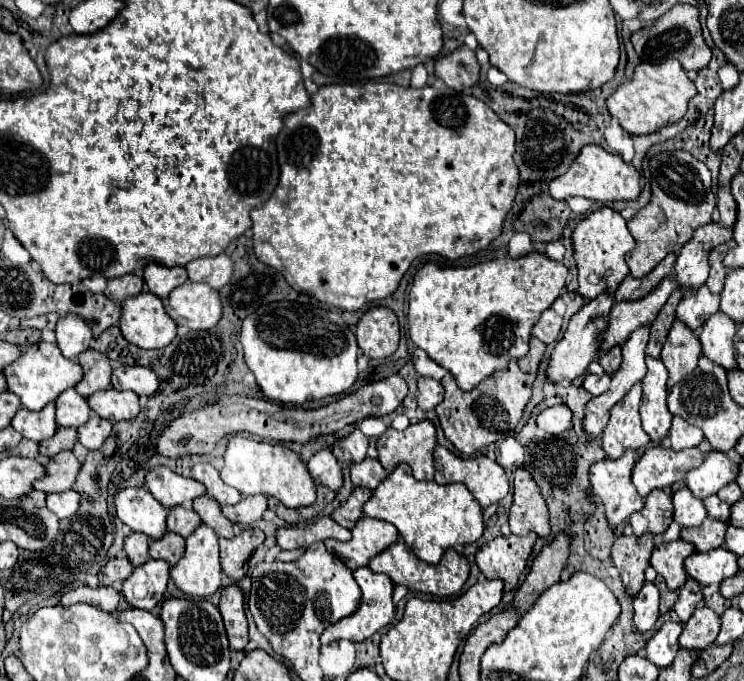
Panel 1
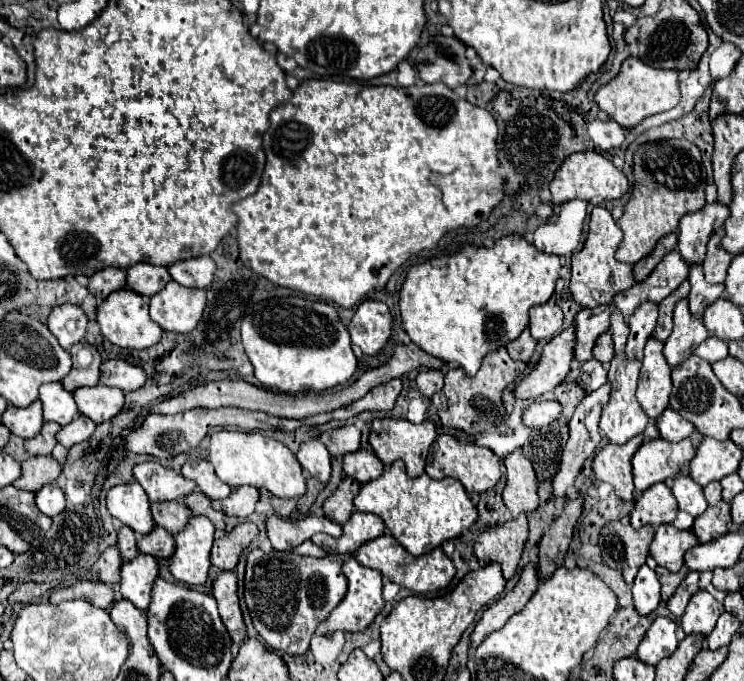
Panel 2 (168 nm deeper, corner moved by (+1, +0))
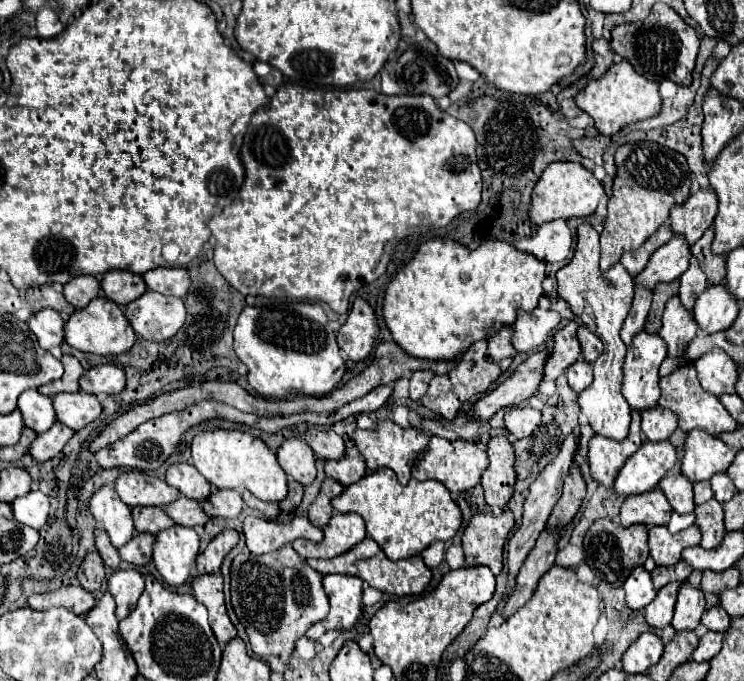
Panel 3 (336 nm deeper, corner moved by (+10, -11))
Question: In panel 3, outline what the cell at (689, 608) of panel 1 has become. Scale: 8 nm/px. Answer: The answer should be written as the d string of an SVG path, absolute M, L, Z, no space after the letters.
M669 583L665 585L657 597L645 607L645 619L651 627L655 629L663 629L665 625L671 623L673 617L673 607L677 601L677 591L679 591L681 583Z

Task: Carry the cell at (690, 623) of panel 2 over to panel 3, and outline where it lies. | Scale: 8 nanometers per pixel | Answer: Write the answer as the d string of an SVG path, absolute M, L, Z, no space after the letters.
M689 583L681 585L675 615L673 615L673 629L679 631L693 631L701 623L701 615L705 613L705 597L703 591L697 587L691 587Z

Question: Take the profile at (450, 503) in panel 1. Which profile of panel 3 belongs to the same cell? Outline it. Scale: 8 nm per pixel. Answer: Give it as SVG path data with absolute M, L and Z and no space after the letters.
M391 469L367 473L367 477L343 489L343 493L333 499L333 507L337 513L361 515L369 537L375 539L393 561L421 555L421 551L435 541L451 541L461 527L461 509L443 483L411 479L403 487Z

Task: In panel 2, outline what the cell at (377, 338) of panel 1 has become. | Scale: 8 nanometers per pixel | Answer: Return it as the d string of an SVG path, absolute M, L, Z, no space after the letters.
M362 300L348 324L352 344L360 346L364 354L376 354L392 334L392 314L384 302Z

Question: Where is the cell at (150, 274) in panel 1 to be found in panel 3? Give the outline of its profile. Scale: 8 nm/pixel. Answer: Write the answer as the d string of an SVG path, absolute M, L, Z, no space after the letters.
M109 271L101 279L101 289L109 299L125 307L141 297L147 291L147 285L141 275L133 275L129 271Z

